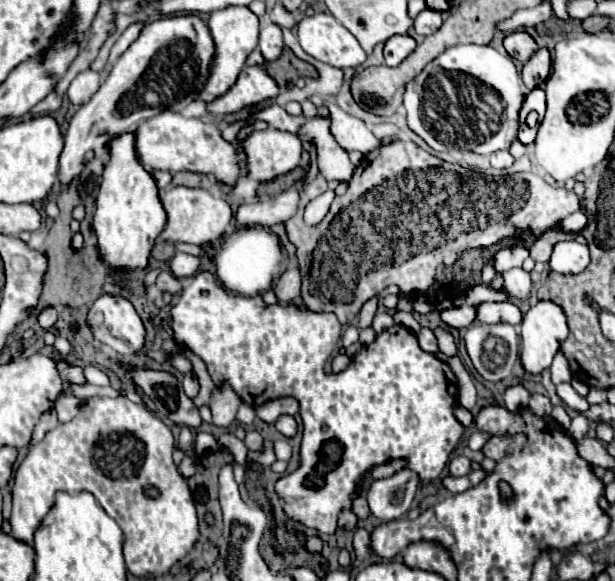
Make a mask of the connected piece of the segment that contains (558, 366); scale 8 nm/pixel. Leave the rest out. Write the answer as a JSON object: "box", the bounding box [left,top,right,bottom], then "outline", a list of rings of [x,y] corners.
{"box":[550,352,572,384],"outline":[[[560,352],[554,356],[554,362],[550,366],[550,374],[552,374],[552,382],[554,384],[562,384],[562,382],[570,382],[572,380],[572,374],[570,374],[570,368],[568,368],[568,360]]]}

